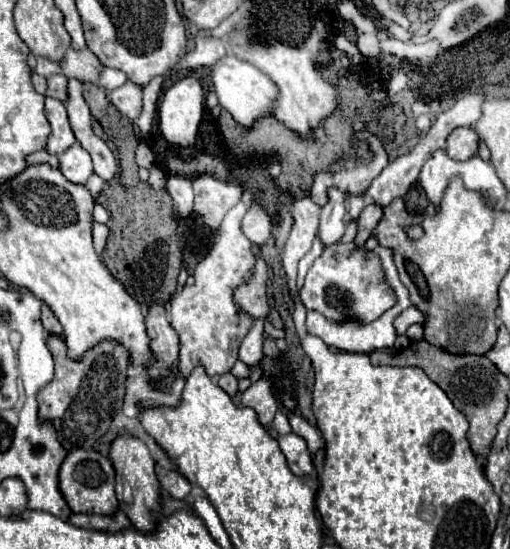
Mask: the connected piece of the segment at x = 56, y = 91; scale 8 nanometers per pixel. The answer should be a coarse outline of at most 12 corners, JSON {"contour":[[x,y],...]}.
{"contour":[[67,76],[47,80],[47,96],[67,102]]}

